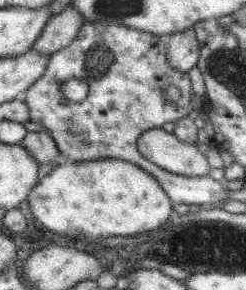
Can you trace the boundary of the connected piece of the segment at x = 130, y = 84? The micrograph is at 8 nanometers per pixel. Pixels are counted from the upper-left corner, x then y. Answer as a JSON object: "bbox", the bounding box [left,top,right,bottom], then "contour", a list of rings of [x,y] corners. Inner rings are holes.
{"bbox":[23,22,226,207],"contour":[[[86,22],[79,32],[79,37],[68,48],[52,54],[46,73],[28,91],[25,91],[23,98],[30,106],[31,119],[36,123],[43,124],[45,129],[52,134],[58,149],[68,161],[121,159],[148,171],[175,204],[184,203],[187,206],[201,205],[205,207],[216,201],[224,202],[224,197],[226,197],[224,190],[226,189],[223,189],[217,181],[209,176],[184,177],[169,173],[146,159],[137,150],[137,139],[143,132],[150,128],[160,128],[164,122],[174,122],[186,116],[192,109],[190,101],[192,92],[188,74],[179,72],[168,62],[168,48],[159,39],[159,36],[124,25],[101,25],[101,23]],[[70,79],[82,79],[88,83],[90,93],[86,99],[75,102],[63,92],[63,83]],[[167,85],[174,85],[180,92],[176,101],[166,100],[164,89]]]}

